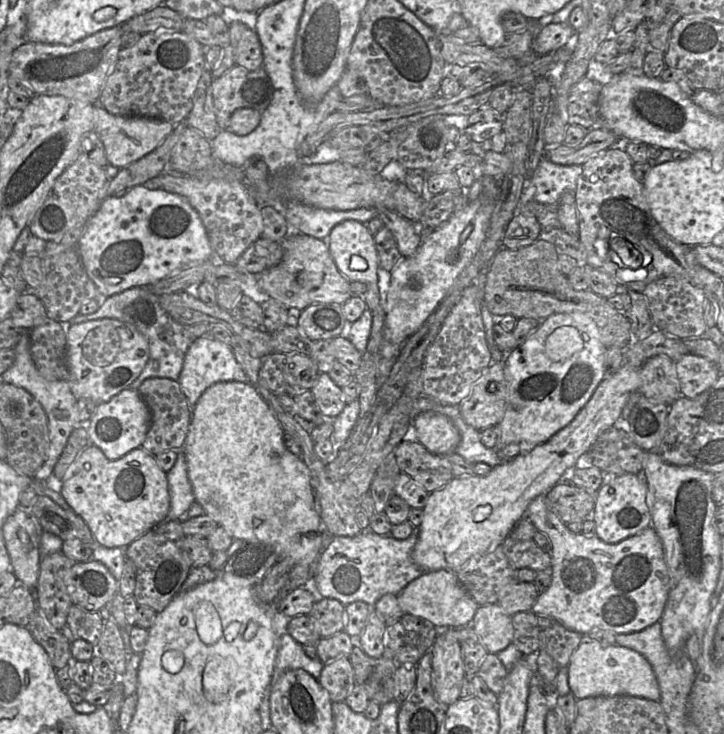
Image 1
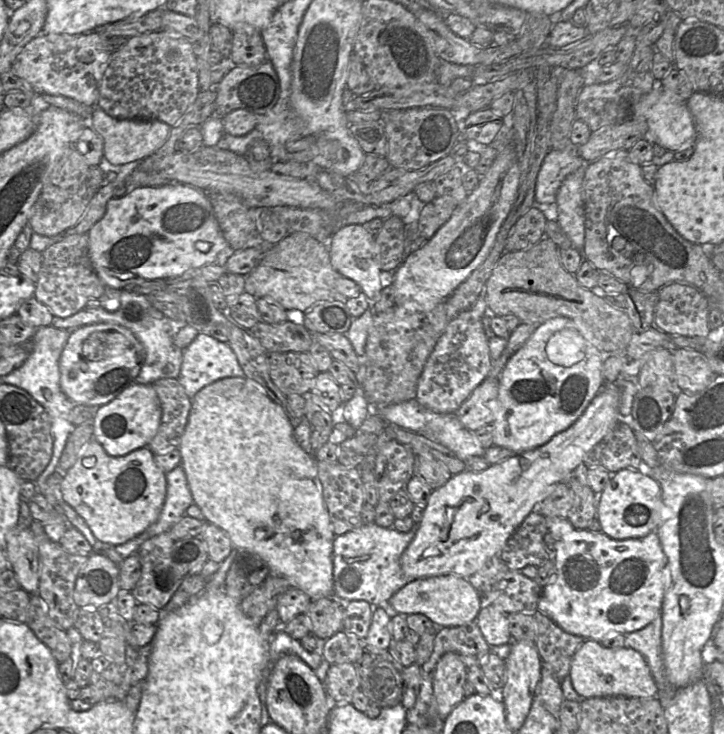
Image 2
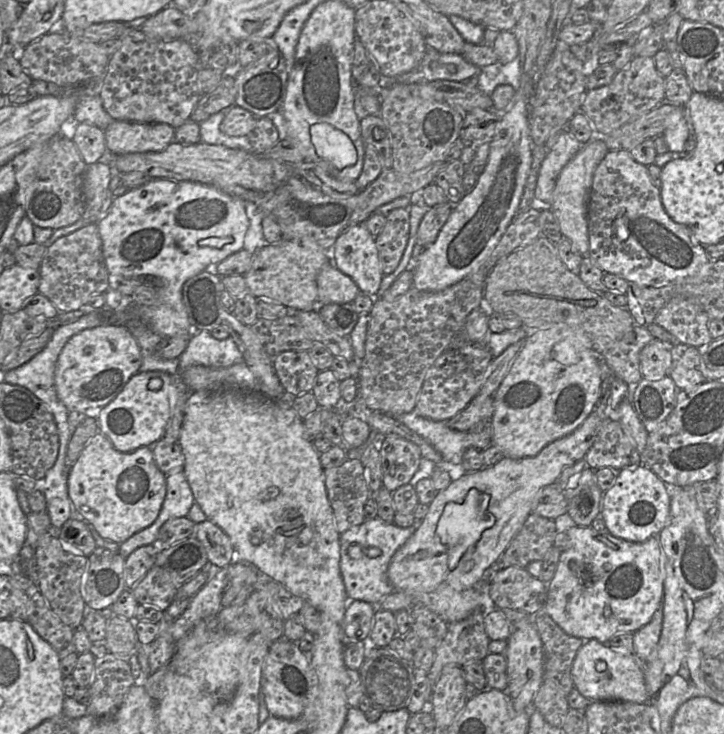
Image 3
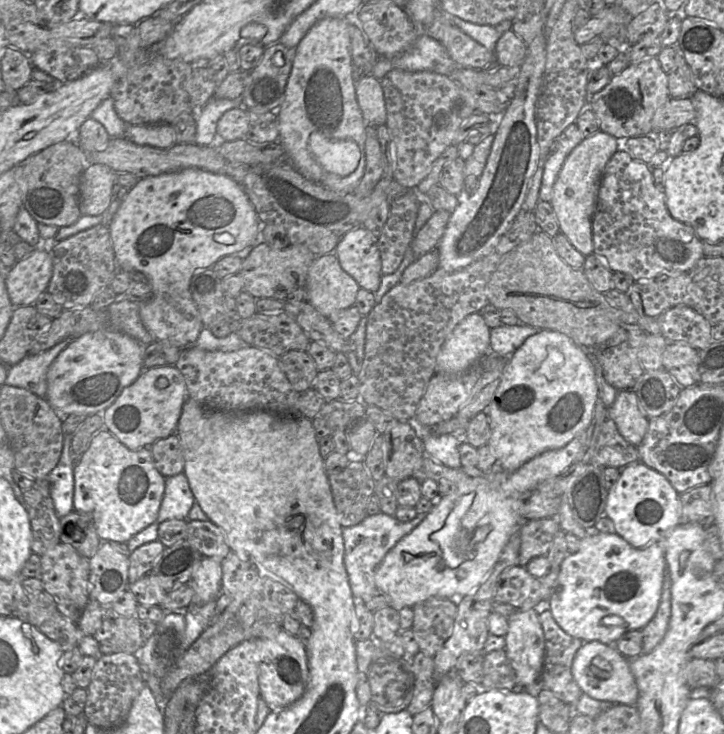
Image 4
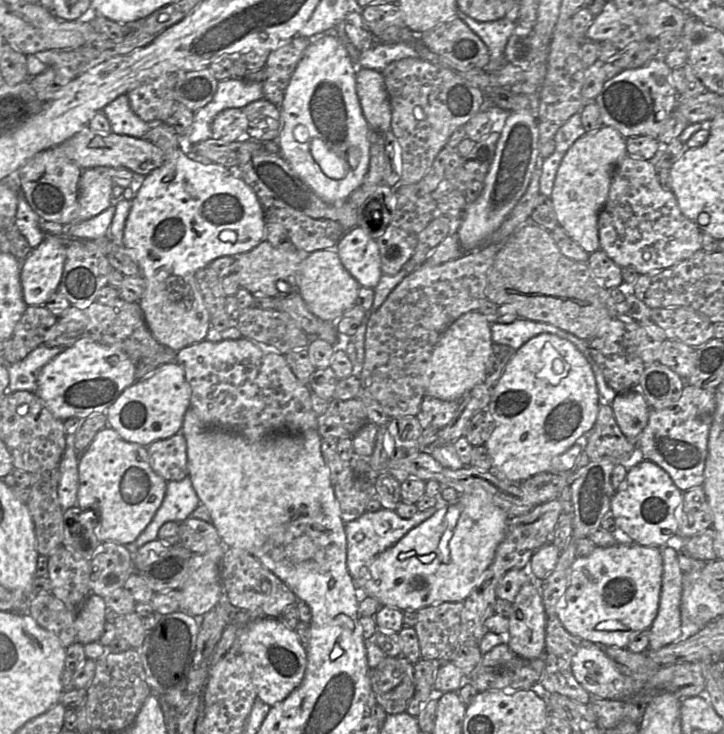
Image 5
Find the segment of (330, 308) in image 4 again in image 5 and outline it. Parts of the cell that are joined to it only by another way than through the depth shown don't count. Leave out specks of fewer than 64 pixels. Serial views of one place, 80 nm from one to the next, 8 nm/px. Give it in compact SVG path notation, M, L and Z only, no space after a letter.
M335 247L310 253L300 265L298 291L308 309L324 321L335 322L355 306L359 288L359 283L342 265Z

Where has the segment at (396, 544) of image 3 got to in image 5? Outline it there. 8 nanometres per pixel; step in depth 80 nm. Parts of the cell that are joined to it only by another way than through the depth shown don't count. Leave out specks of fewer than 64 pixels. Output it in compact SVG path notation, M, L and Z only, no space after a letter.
M440 493L435 498L435 506L424 511L417 511L415 515L408 519L400 517L395 510L381 508L376 512L365 511L358 519L345 523L347 568L357 589L364 586L366 570L378 554L395 545L412 528L418 526L431 517L438 509L448 504Z

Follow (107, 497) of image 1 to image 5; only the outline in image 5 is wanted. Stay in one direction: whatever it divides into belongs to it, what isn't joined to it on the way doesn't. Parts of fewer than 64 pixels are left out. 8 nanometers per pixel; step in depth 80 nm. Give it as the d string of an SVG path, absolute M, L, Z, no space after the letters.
M105 426L99 430L88 448L82 453L78 462L78 476L79 489L77 494L77 505L83 509L93 509L98 514L97 536L101 542L112 541L123 545L133 543L152 521L166 494L167 481L152 469L147 447L124 440L118 432L110 426Z

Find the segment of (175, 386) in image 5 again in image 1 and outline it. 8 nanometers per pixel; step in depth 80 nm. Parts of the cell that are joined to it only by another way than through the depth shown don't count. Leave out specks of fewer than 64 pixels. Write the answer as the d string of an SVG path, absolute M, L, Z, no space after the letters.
M127 388L107 402L98 403L88 423L90 443L101 449L109 460L117 460L135 448L141 447L151 422L151 413L138 390Z

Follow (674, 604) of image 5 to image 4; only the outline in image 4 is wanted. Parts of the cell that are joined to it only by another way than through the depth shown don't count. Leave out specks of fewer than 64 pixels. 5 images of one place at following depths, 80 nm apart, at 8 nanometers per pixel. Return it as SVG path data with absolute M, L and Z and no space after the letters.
M666 565L666 574L663 584L662 596L657 612L653 617L653 619L643 629L641 629L643 635L642 654L651 653L651 651L662 641L668 629L670 616L671 616L671 581L667 574L667 565Z

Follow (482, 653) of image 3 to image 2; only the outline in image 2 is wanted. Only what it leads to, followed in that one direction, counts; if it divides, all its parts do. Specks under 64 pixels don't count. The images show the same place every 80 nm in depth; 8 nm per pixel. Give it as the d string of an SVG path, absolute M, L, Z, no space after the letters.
M476 621L458 626L444 627L436 635L434 651L429 658L429 680L433 684L434 674L439 659L448 652L458 654L467 668L480 665L490 653L490 646L485 640Z

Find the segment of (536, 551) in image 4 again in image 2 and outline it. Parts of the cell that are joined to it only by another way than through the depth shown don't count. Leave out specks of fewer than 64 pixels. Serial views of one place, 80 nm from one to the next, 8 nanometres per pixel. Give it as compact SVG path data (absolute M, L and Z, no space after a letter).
M532 511L507 540L500 558L510 570L521 570L528 565L539 568L552 558L543 540L548 532L546 517Z

